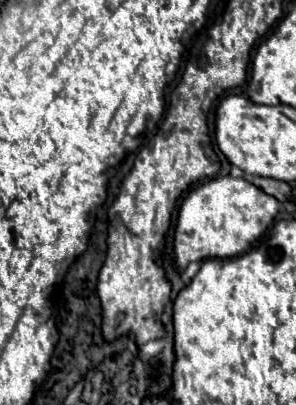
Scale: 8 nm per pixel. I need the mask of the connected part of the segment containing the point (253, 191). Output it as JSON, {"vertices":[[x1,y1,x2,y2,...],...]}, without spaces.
{"vertices":[[217,176,187,194,175,226,175,260,185,270,189,262,205,258,231,258,245,252,265,233,279,212,279,202,245,178]]}

